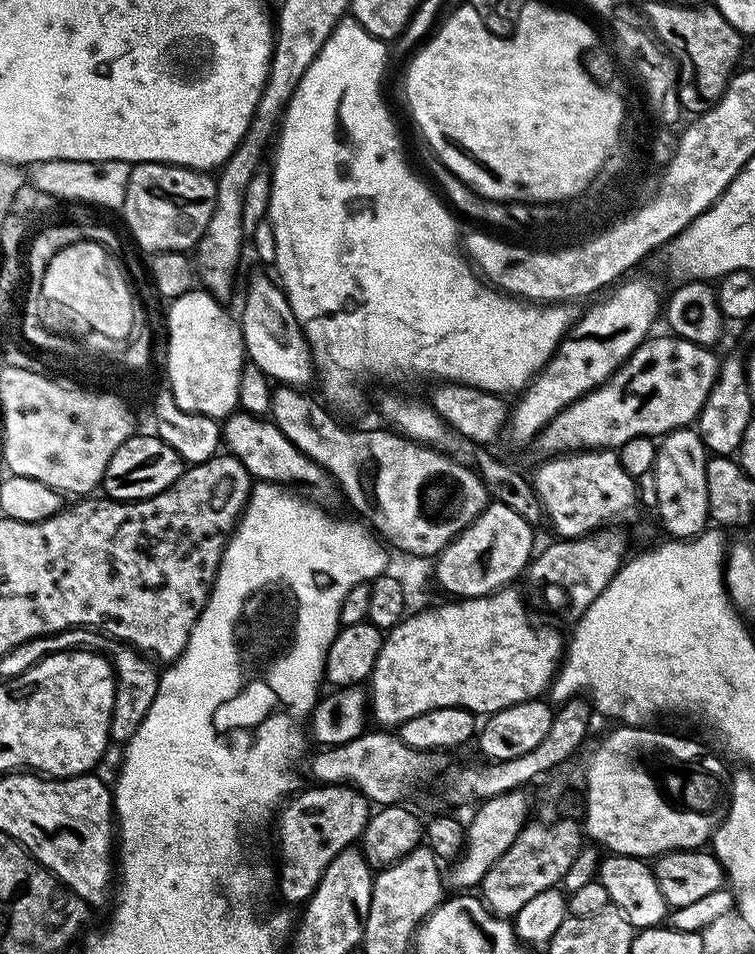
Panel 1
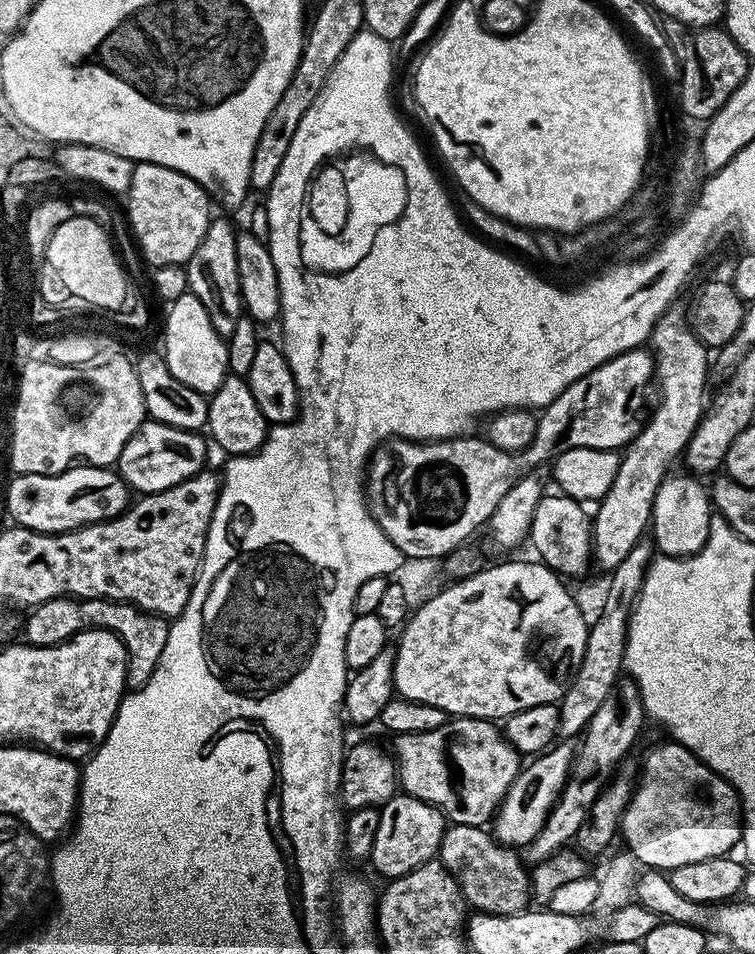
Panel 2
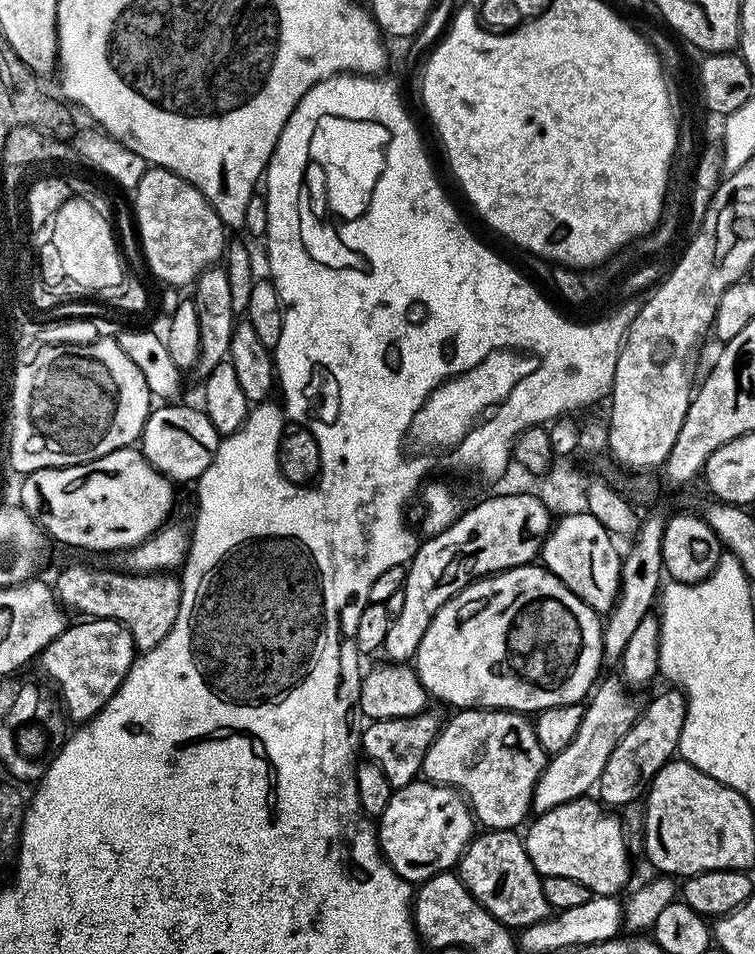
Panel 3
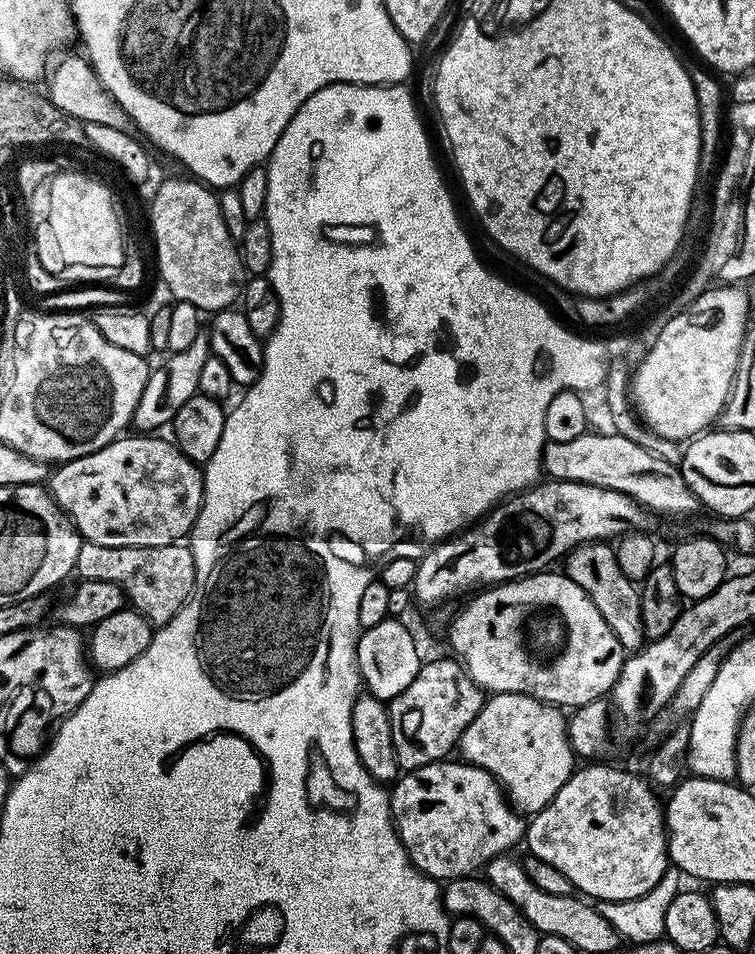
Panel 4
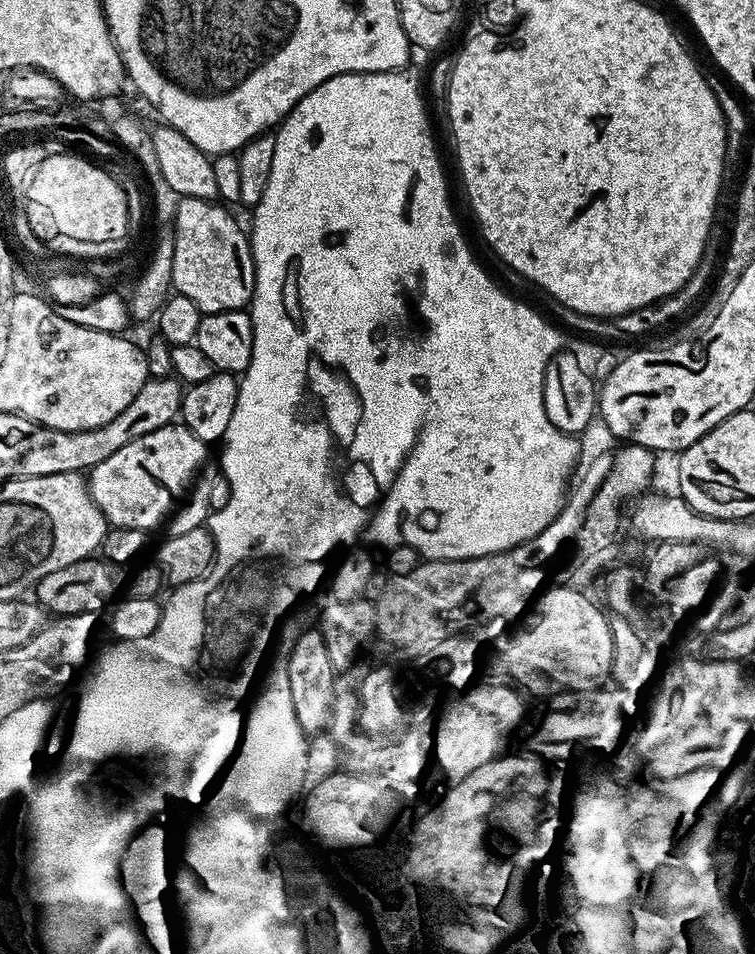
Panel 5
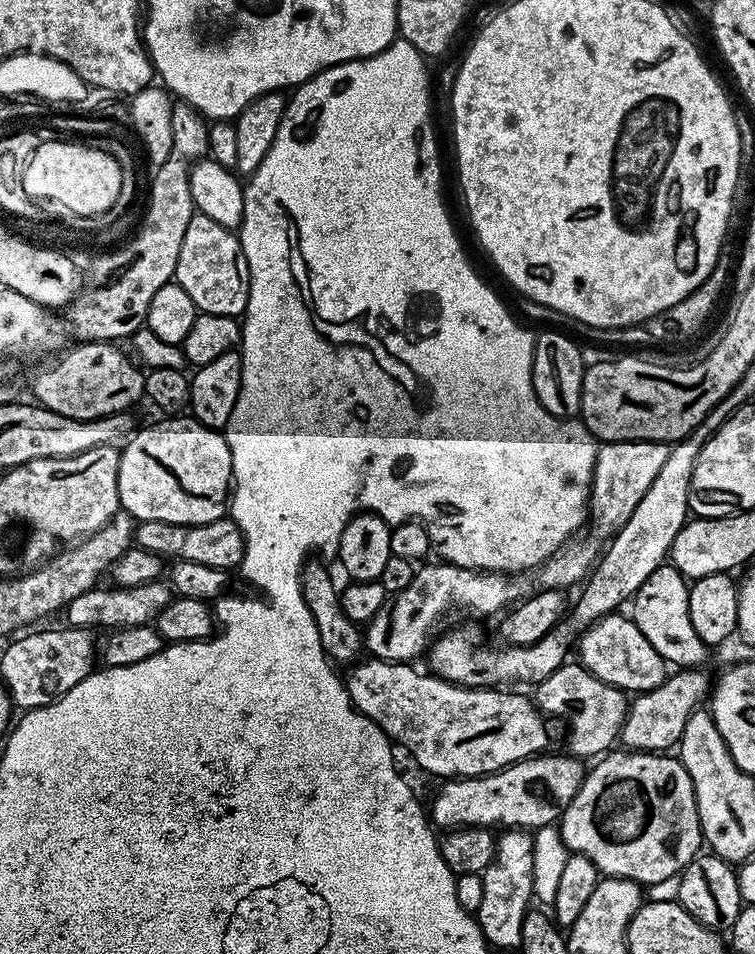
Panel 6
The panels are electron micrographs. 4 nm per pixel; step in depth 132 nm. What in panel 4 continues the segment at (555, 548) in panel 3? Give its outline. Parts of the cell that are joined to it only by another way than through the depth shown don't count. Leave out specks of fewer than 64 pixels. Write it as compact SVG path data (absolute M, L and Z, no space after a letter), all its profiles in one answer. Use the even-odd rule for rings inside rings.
M587 541L569 552L566 574L576 585L586 591L587 596L598 612L605 618L607 625L614 630L619 644L627 653L642 649L646 642L641 622L641 600L637 585L625 576L619 566L615 549L603 541Z

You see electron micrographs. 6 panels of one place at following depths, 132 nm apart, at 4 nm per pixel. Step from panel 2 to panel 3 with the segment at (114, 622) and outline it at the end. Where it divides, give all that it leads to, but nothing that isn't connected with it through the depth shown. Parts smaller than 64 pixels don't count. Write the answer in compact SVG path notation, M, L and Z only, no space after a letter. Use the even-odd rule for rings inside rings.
M72 564L56 576L56 599L69 613L81 612L79 615L84 618L113 620L126 626L141 653L154 650L154 646L158 646L158 642L162 642L162 638L174 630L180 605L180 580L175 575L163 572L129 574L124 570L119 571Z

